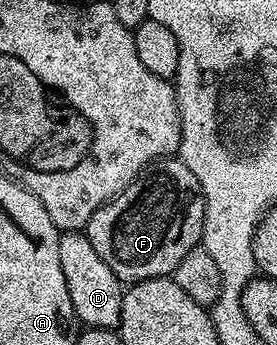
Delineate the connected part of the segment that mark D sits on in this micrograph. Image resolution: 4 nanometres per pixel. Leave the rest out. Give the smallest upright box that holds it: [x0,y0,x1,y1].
[57,232,125,329]

